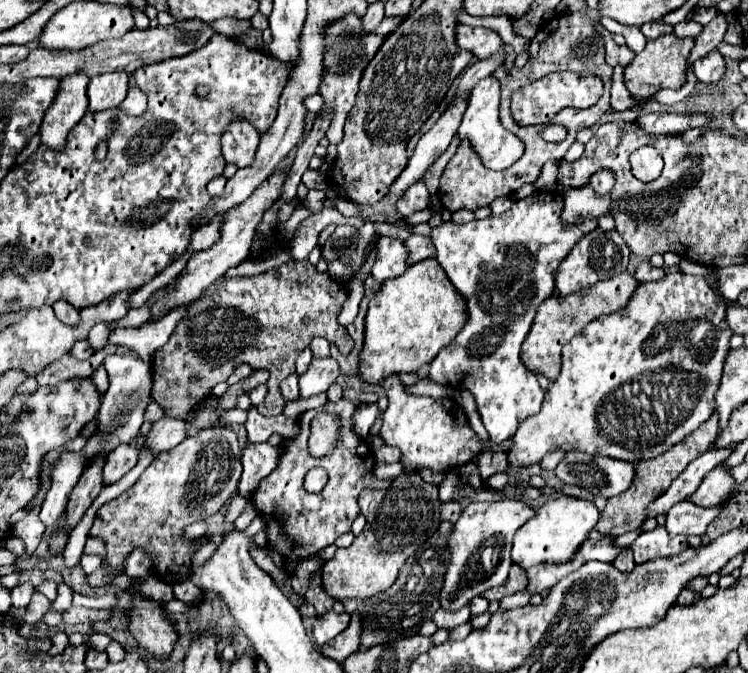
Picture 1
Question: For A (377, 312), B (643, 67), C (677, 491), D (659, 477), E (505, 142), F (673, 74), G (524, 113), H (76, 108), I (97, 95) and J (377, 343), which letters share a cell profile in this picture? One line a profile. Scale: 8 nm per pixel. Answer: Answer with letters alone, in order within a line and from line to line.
A J
B F
C
D
E
G
H
I

